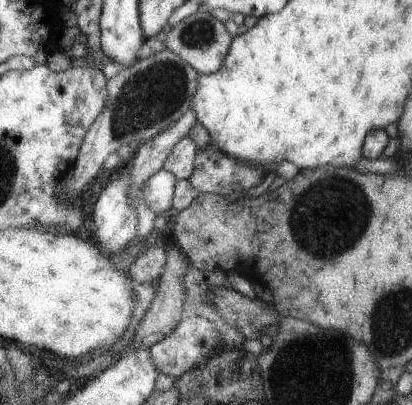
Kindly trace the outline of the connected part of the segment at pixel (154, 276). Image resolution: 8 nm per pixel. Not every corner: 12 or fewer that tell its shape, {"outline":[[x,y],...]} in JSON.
{"outline":[[160,246],[134,260],[128,276],[158,290],[166,260]]}

